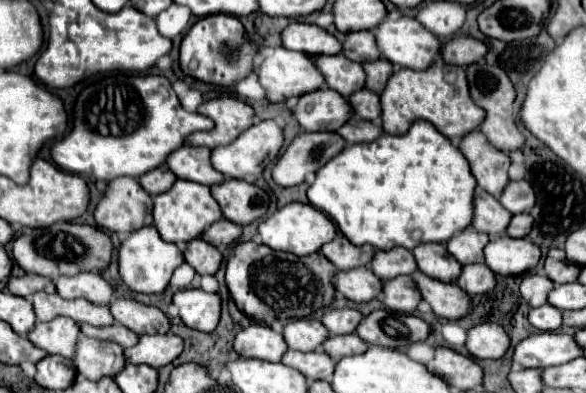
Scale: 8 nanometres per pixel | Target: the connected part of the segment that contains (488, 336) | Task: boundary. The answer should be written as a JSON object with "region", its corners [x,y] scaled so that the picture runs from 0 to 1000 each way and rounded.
{"region":[[[823,822],[799,842],[795,888],[816,913],[857,913],[867,883],[870,858],[850,822]]]}

